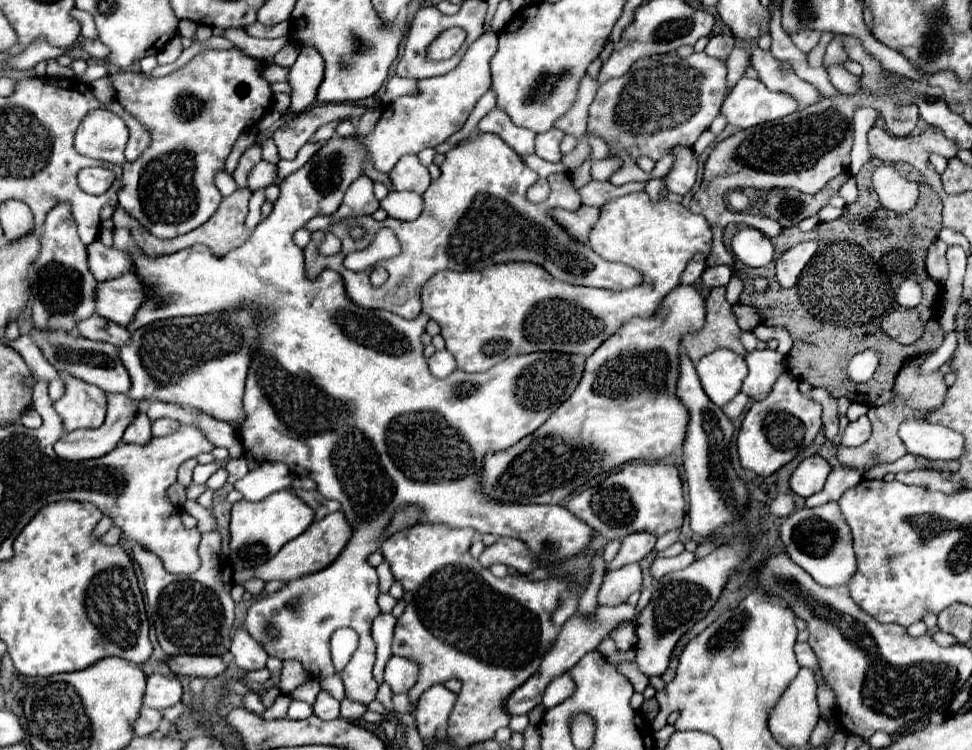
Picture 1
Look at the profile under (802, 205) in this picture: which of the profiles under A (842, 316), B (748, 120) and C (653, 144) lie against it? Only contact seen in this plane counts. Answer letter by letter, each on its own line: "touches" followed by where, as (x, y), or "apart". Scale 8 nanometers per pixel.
A: touches (789, 227)
B: apart
C: apart

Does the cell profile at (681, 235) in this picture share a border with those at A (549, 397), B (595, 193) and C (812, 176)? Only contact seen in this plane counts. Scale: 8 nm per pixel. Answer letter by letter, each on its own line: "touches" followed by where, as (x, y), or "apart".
A: touches (521, 354)
B: touches (621, 195)
C: touches (708, 225)

